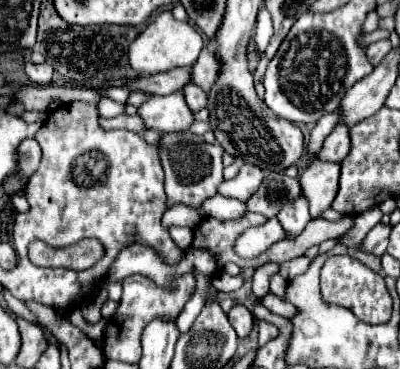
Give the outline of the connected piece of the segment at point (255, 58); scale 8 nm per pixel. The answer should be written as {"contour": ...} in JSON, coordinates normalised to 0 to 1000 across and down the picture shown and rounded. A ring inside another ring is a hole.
{"contour":[[[625,100],[615,138],[620,138],[620,187],[625,187],[625,198],[635,198],[635,192],[640,192],[640,182],[645,182],[645,171],[650,171],[650,144],[640,138],[635,100]]]}

